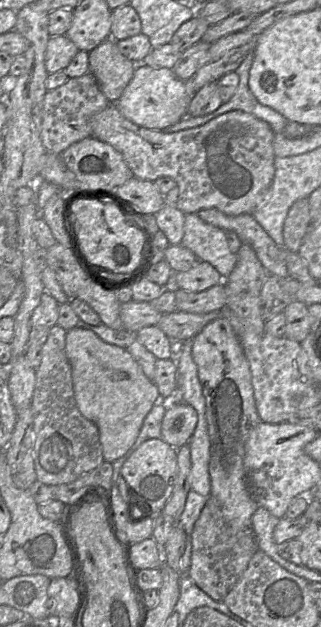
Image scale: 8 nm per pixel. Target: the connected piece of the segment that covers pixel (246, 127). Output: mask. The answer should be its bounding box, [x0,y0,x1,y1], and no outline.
[91,104,274,216]

